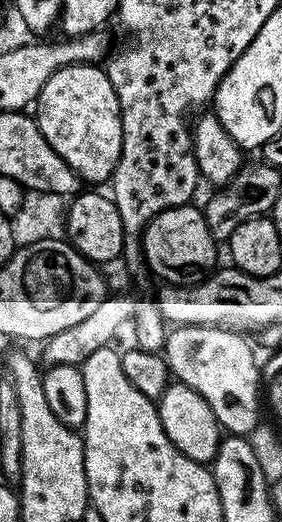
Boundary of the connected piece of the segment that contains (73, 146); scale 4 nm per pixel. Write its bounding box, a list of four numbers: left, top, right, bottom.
[37,64,123,186]

